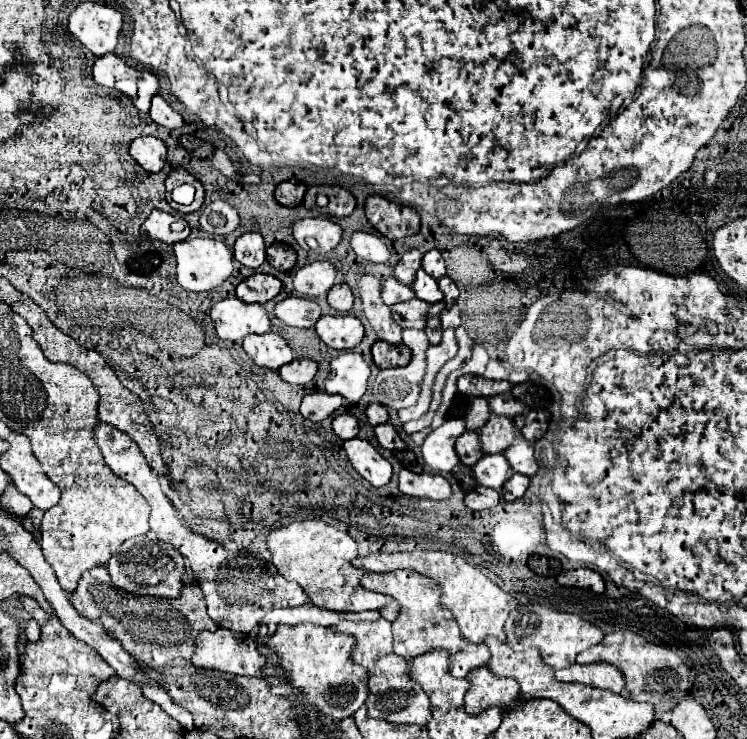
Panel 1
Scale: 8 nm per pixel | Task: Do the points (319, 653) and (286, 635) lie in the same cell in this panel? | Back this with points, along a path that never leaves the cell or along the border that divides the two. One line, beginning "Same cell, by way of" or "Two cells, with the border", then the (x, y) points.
Same cell, by way of (320, 655), (295, 649)

